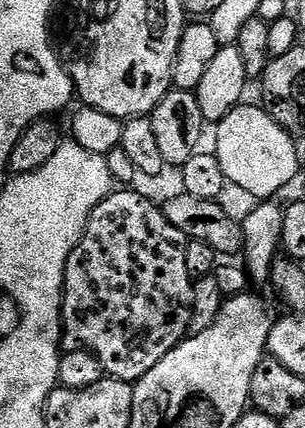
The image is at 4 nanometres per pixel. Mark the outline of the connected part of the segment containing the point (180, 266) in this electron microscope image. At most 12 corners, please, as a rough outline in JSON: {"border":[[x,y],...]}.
{"border":[[112,191],[69,254],[61,348],[137,382],[188,335],[186,234]]}

